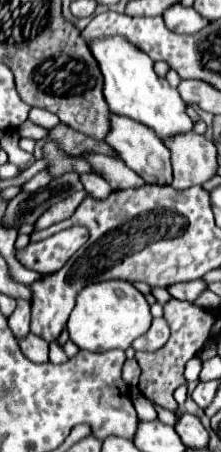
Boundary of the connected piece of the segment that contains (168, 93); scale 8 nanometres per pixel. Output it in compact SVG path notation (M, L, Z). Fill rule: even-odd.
M121 36L95 40L89 44L89 48L101 66L105 78L103 94L113 114L131 116L131 120L139 120L141 124L147 124L147 128L151 128L161 140L193 130L193 122L185 112L183 98L175 88L169 86L165 78L155 74L153 60L145 52L131 46Z

